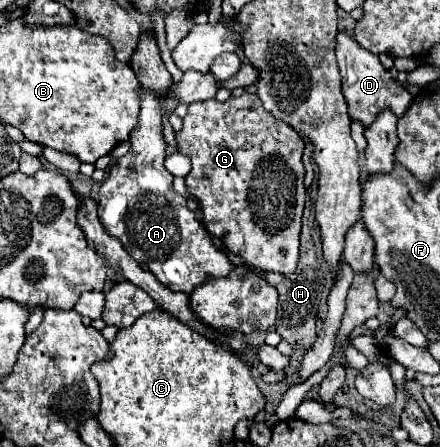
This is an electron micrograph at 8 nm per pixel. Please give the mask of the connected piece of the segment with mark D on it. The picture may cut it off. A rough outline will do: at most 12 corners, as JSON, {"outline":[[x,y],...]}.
{"outline":[[345,32],[337,62],[349,116],[369,126],[389,108],[399,118],[413,96],[379,58]]}

